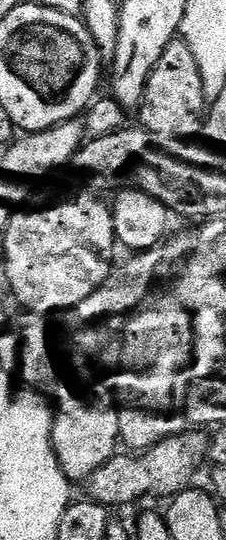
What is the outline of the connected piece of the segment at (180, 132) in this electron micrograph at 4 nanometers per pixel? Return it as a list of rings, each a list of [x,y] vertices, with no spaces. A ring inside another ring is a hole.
[[[178,37],[173,40],[171,45],[167,45],[167,49],[163,49],[163,57],[159,57],[159,65],[155,65],[155,69],[151,73],[151,77],[147,81],[147,89],[145,90],[145,101],[141,104],[139,108],[139,114],[141,114],[140,126],[144,130],[148,131],[150,136],[157,141],[165,141],[161,139],[185,139],[181,141],[193,141],[193,139],[202,134],[203,128],[205,126],[205,117],[207,114],[207,100],[205,98],[205,90],[203,89],[203,77],[199,73],[199,65],[195,61],[195,53],[191,53],[191,49],[187,46],[184,39]]]

